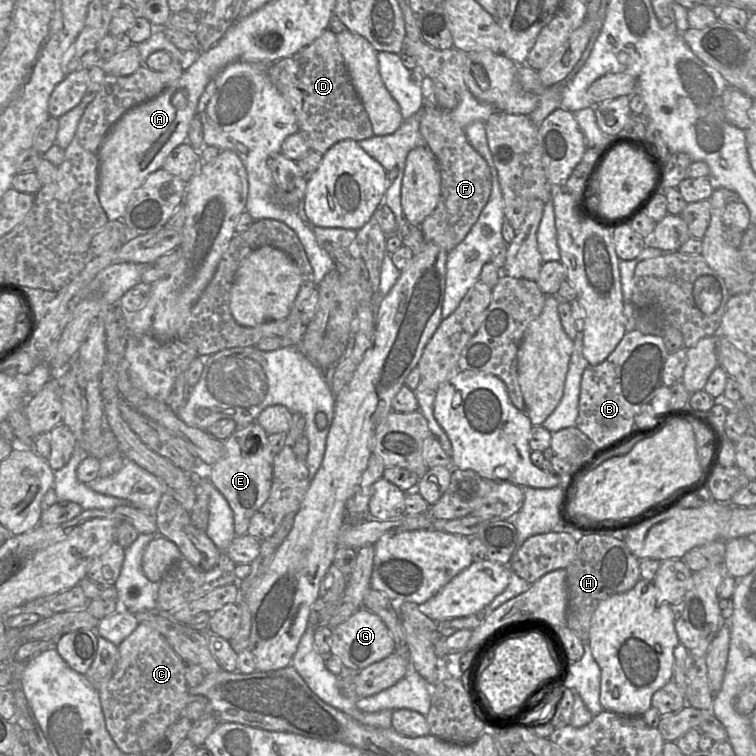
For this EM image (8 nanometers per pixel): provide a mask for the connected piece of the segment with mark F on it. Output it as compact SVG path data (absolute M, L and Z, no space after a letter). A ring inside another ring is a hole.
M433 100L427 101L422 109L420 132L438 162L441 175L437 206L420 227L426 241L450 252L464 240L487 204L492 188L491 172L486 160L468 141L465 130Z

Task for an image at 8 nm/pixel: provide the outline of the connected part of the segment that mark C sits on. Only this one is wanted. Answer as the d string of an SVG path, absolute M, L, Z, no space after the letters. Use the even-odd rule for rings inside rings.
M139 623L118 645L116 671L99 689L106 728L117 747L128 754L141 754L181 717L188 699L184 662L167 640L152 627Z

